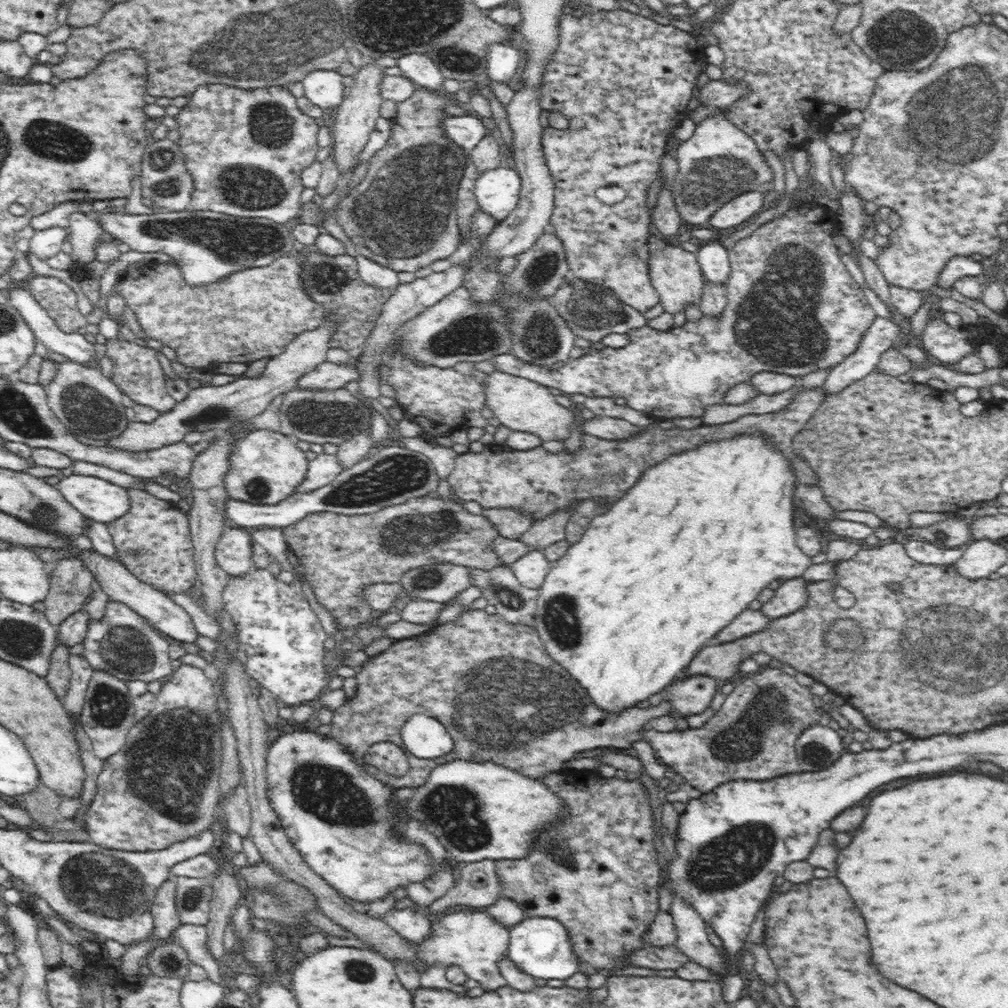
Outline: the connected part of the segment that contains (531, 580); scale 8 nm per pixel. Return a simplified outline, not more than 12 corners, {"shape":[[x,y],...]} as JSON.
{"shape":[[534,550],[508,568],[521,586],[542,587],[551,566]]}

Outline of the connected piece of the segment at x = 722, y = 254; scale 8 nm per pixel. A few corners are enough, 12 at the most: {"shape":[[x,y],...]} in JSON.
{"shape":[[714,238],[698,248],[705,278],[725,286],[731,272],[729,251]]}

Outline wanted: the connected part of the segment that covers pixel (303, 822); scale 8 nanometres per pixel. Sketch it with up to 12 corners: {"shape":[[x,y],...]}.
{"shape":[[331,735],[269,745],[270,805],[342,897],[432,878],[397,789]]}

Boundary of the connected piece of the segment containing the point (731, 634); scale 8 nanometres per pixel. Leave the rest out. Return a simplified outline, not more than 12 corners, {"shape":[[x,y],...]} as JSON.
{"shape":[[746,608],[719,631],[725,643],[764,631],[772,618]]}

